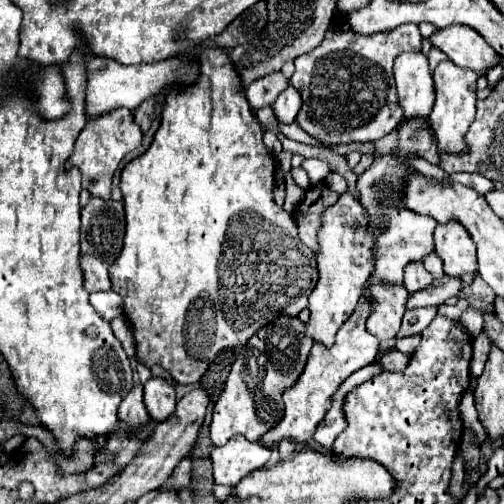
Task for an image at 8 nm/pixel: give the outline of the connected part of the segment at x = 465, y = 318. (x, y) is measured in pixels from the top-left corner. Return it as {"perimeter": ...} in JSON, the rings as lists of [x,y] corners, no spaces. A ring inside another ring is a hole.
{"perimeter":[[[468,310],[468,312],[462,314],[460,324],[464,326],[464,330],[466,330],[472,338],[476,338],[476,336],[482,332],[482,314],[480,314],[478,310]]]}

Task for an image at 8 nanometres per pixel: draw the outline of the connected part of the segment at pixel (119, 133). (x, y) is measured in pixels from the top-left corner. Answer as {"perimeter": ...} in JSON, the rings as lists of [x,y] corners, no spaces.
{"perimeter":[[[118,108],[112,112],[106,112],[96,118],[86,118],[86,126],[78,134],[74,142],[74,152],[68,158],[68,166],[78,166],[82,172],[82,186],[92,194],[100,198],[110,198],[110,184],[112,176],[120,164],[120,160],[134,148],[138,148],[142,142],[142,130],[134,122],[134,116],[128,108]]]}

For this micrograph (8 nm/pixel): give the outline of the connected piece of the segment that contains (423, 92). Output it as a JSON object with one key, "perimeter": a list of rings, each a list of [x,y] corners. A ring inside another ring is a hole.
{"perimeter":[[[422,50],[400,54],[394,60],[394,78],[404,118],[428,116],[434,106],[434,80],[426,54]]]}

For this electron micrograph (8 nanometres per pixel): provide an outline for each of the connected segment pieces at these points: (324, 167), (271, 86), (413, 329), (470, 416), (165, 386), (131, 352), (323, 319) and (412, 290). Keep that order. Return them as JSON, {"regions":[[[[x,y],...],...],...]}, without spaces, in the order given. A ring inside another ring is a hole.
{"regions":[[[[314,158],[314,160],[304,160],[302,168],[308,172],[308,176],[310,176],[310,184],[312,184],[312,186],[320,184],[320,182],[324,180],[324,176],[330,172],[328,164],[324,164],[322,160],[316,160],[316,158]]],[[[272,72],[252,82],[252,86],[246,88],[246,98],[248,98],[248,104],[254,110],[258,110],[262,106],[270,106],[276,100],[276,96],[286,88],[288,88],[288,80],[284,78],[284,74]]],[[[430,306],[430,308],[410,308],[410,310],[406,310],[404,320],[402,320],[402,328],[400,328],[400,332],[396,334],[394,340],[398,342],[398,340],[402,340],[402,338],[408,338],[408,336],[412,336],[412,334],[422,332],[422,330],[432,322],[434,316],[436,316],[436,308],[434,308],[434,306]]],[[[465,392],[459,405],[459,411],[463,427],[472,428],[476,432],[480,447],[482,447],[485,443],[487,434],[478,419],[478,412],[475,407],[474,395],[472,392]]],[[[152,376],[144,384],[144,404],[148,414],[162,422],[176,410],[176,386],[160,376]]],[[[124,316],[114,318],[114,320],[110,322],[110,328],[112,328],[114,336],[116,336],[116,338],[122,342],[122,348],[124,348],[124,352],[128,354],[128,358],[134,358],[134,356],[136,356],[136,348],[134,348],[134,336],[132,336],[132,330],[130,330],[130,326],[126,324]]],[[[340,194],[338,202],[328,206],[320,216],[320,230],[318,230],[318,270],[320,278],[316,288],[310,294],[310,320],[308,320],[308,336],[314,338],[314,342],[322,342],[326,346],[332,346],[336,332],[346,322],[346,318],[352,316],[356,302],[362,294],[364,282],[368,274],[372,272],[372,262],[368,262],[368,254],[372,250],[372,242],[368,242],[368,234],[364,234],[368,226],[368,216],[364,214],[364,208],[360,202],[350,194]]],[[[412,264],[408,266],[408,270],[404,272],[404,286],[408,290],[408,294],[416,294],[424,288],[428,288],[434,282],[434,276],[428,274],[428,270],[422,264]]]]}

